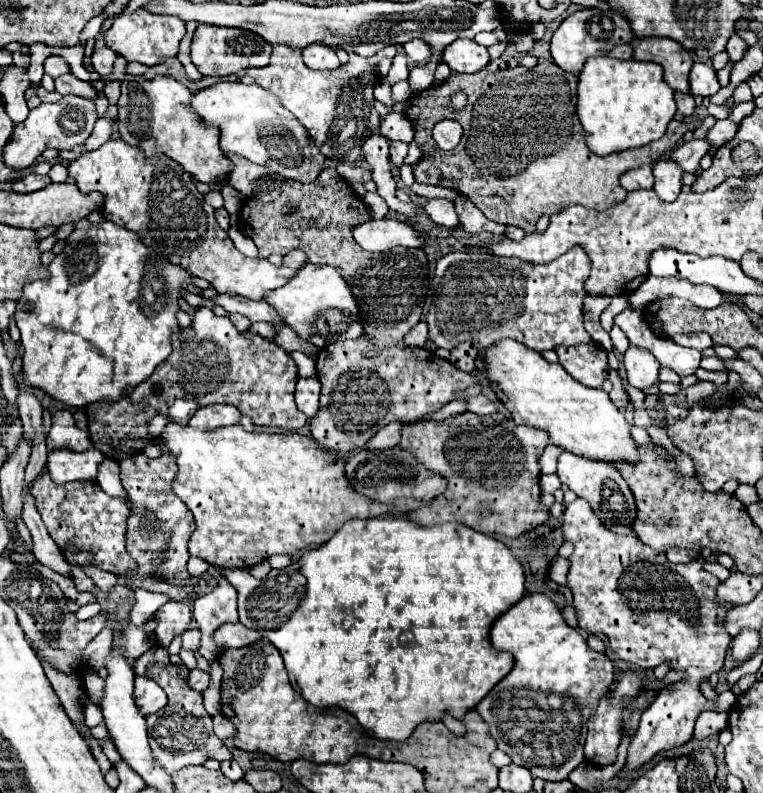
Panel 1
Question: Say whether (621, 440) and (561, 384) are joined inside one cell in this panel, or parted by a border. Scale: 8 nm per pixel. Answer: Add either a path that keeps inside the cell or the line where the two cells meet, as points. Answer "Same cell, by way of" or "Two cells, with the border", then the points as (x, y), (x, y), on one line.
Same cell, by way of (618, 442), (581, 424)

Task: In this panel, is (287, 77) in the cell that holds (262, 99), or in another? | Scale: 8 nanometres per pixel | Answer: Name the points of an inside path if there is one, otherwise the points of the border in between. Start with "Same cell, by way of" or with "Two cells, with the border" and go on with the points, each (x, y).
Two cells, with the border (255, 83), (280, 97), (283, 107), (301, 121), (304, 128), (307, 128), (312, 140), (316, 141), (316, 144), (323, 152)

